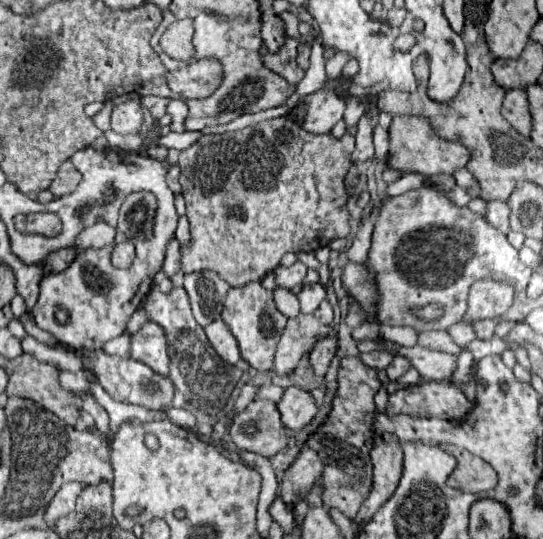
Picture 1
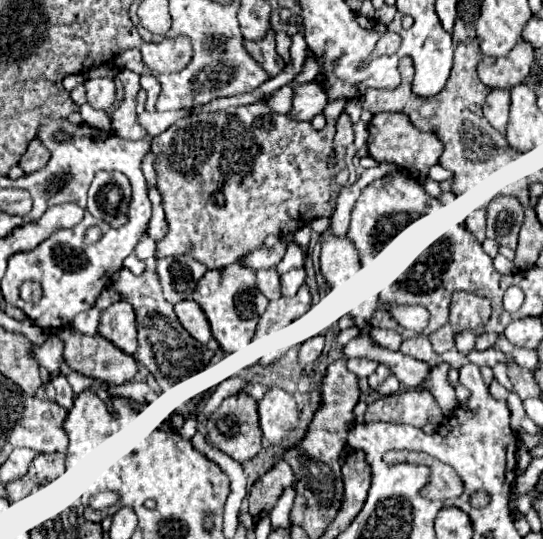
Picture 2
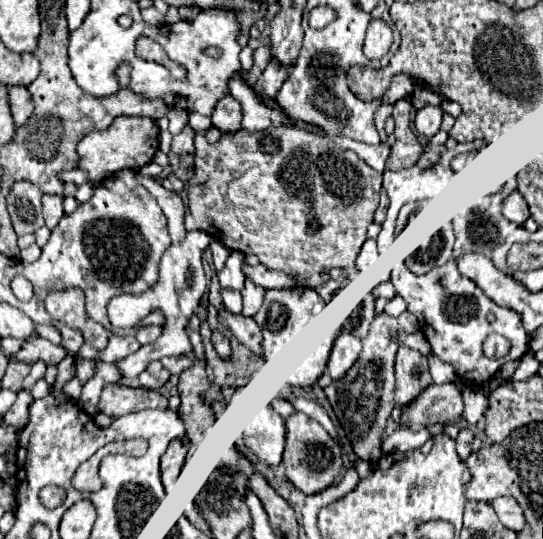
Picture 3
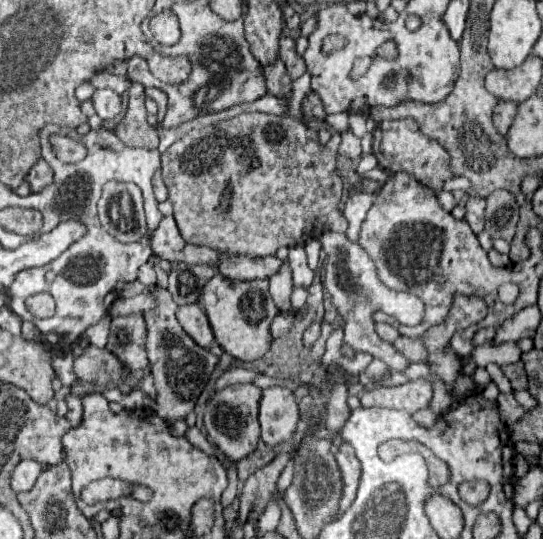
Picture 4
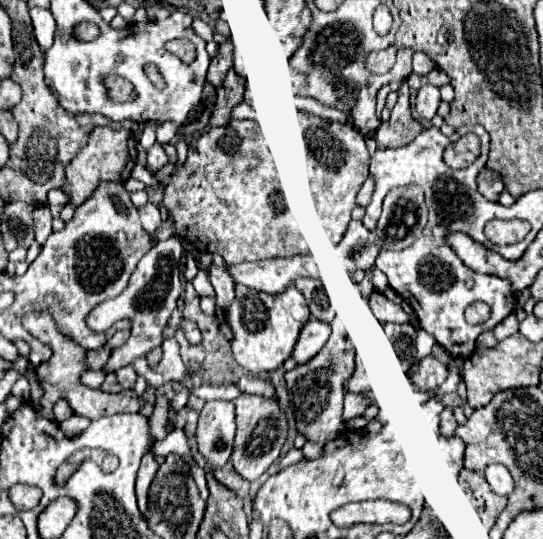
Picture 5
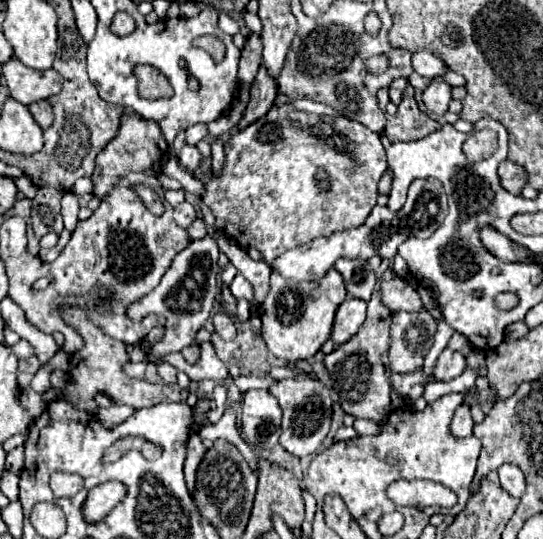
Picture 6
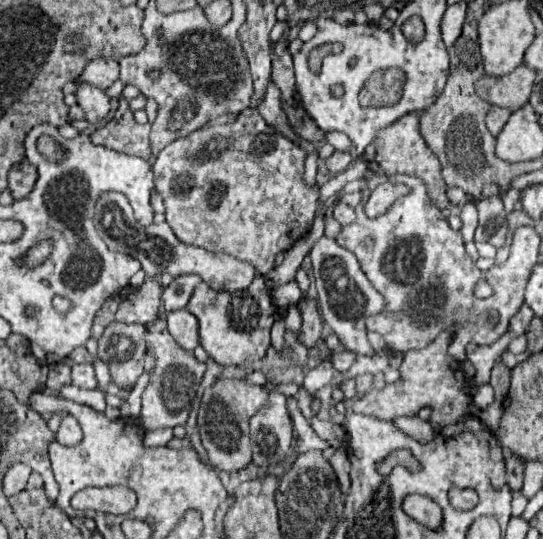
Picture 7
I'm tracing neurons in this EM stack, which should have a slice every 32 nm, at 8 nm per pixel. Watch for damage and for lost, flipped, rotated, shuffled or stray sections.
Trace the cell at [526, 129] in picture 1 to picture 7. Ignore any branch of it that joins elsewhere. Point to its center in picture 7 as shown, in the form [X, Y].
[498, 116]

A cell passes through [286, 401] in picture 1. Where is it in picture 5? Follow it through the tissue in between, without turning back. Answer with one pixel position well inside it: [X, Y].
[216, 425]

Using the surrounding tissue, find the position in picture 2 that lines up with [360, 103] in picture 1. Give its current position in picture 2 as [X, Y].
[342, 96]

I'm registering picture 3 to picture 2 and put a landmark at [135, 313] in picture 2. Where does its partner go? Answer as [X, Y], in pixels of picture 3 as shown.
[397, 356]

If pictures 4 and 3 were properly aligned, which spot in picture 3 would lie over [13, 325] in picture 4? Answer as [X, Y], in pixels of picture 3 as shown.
[521, 368]

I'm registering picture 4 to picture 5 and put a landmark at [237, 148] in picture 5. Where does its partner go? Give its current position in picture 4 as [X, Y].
[266, 140]

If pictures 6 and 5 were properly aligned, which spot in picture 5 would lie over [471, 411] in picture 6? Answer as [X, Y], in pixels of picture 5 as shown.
[453, 416]

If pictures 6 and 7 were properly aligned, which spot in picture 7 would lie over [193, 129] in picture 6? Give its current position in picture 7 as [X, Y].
[337, 131]

